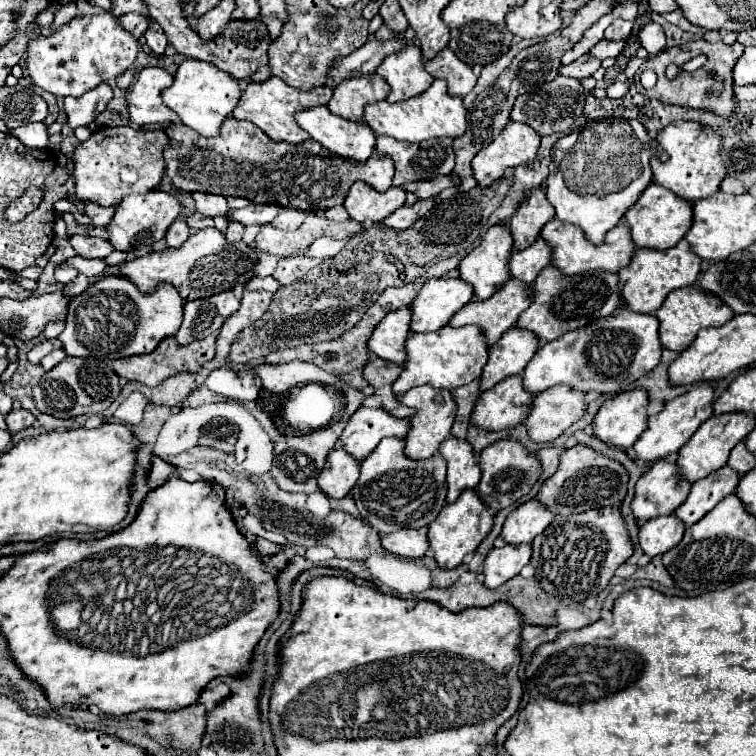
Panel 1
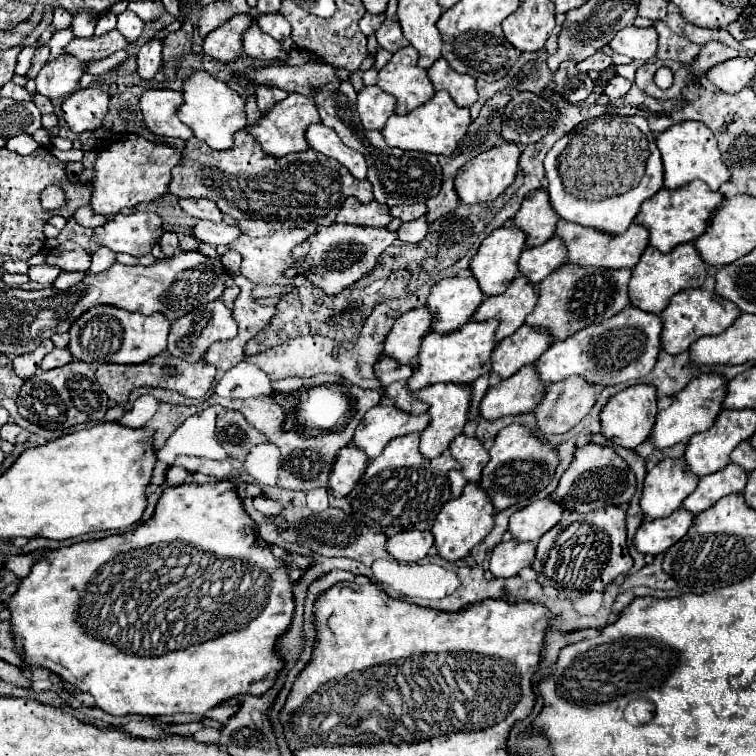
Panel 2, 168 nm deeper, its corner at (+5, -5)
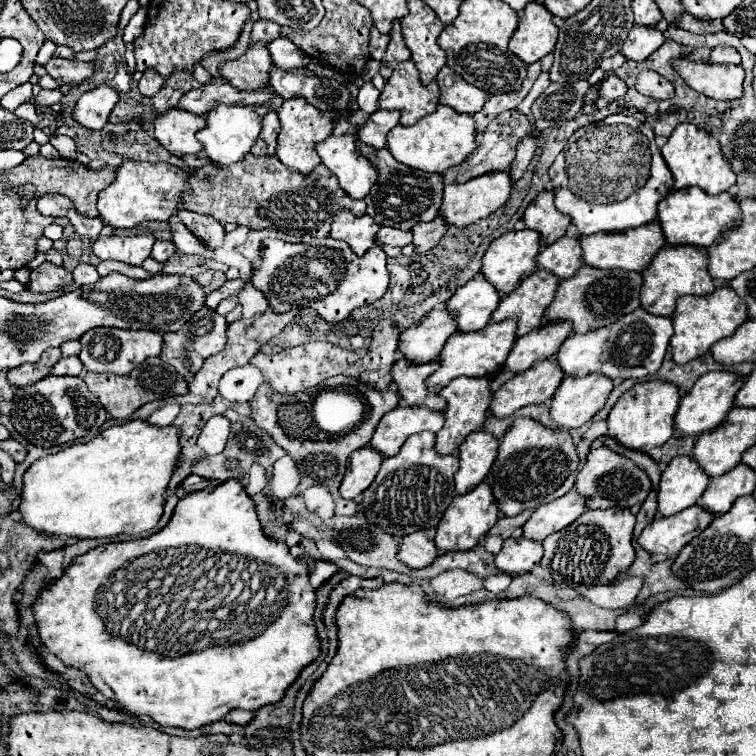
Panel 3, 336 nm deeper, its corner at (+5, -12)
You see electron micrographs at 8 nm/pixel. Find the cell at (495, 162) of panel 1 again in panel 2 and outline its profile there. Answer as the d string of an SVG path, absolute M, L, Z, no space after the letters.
M503 141L501 145L493 147L491 151L485 151L481 155L473 157L459 169L459 173L455 177L455 189L457 189L459 199L463 203L483 203L483 201L497 199L513 183L513 179L517 175L519 159L521 159L521 145L517 145L513 141Z

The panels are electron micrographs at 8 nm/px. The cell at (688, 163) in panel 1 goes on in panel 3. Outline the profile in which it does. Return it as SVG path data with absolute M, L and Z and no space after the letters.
M687 122L679 124L673 130L673 134L669 136L667 144L661 148L661 154L663 154L665 162L669 164L669 170L673 172L675 190L699 186L707 194L719 194L735 184L735 172L731 170L729 162L725 160L717 138L713 138L709 132L705 132L693 124L687 124Z

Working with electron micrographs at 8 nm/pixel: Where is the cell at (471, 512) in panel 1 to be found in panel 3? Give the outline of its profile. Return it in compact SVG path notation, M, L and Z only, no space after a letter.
M481 482L477 488L469 490L467 494L455 496L455 500L449 504L449 508L445 510L439 526L437 526L437 534L435 534L435 544L437 550L443 552L455 552L455 550L471 550L479 544L479 540L493 528L493 524L499 518L499 506L497 500L491 492L491 488Z

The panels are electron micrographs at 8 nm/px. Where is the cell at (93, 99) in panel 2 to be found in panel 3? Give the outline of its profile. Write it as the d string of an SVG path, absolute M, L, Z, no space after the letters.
M101 84L79 98L73 110L73 118L85 128L101 130L107 124L107 118L113 106L117 104L117 100L119 100L119 92L107 84Z

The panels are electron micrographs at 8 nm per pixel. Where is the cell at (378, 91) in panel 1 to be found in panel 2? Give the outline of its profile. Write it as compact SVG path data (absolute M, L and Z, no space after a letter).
M377 85L363 87L357 93L357 113L365 129L381 129L385 121L393 115L393 109L393 97L389 97L389 93L385 93Z

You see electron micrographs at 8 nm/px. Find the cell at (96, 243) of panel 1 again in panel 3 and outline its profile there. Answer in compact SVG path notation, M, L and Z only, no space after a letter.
M43 262L39 268L31 270L31 280L25 286L29 292L53 292L53 288L65 288L73 284L73 274L63 266L53 266Z

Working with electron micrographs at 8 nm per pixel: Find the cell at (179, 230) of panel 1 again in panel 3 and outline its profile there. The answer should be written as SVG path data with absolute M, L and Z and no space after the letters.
M155 242L153 244L153 252L151 252L151 258L157 260L157 262L167 262L171 256L175 254L175 248L173 248L173 242Z

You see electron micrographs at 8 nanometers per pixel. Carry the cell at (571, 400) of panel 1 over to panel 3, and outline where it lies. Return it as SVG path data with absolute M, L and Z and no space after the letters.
M601 372L585 378L565 378L551 402L551 418L559 428L571 430L589 422L609 398L613 380Z

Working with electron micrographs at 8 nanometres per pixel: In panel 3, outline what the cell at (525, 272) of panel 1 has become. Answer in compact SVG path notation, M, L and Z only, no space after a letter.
M563 236L555 244L543 246L537 256L537 266L565 280L575 276L577 270L583 266L581 252L583 250L577 236Z

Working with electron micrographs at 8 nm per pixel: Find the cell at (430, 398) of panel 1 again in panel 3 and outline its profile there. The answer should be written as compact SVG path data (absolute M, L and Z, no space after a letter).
M457 378L457 380L451 380L439 394L447 400L449 406L445 410L445 426L437 432L435 450L439 454L453 454L471 432L483 426L487 418L487 410L493 400L493 392L487 378Z

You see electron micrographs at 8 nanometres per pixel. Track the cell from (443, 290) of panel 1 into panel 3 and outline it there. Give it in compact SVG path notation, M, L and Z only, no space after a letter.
M473 278L461 286L447 302L447 310L455 316L461 332L477 332L491 322L493 310L499 306L501 296L485 278Z

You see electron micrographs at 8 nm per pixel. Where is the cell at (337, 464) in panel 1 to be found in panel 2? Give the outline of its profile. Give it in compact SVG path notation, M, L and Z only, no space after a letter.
M353 445L343 447L337 453L333 471L329 475L329 489L331 489L333 497L337 497L337 499L347 497L351 493L351 489L357 485L357 481L361 479L361 475L365 473L367 463L369 463L369 459L357 447L353 447Z

